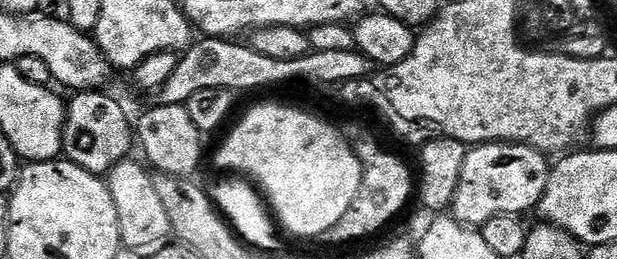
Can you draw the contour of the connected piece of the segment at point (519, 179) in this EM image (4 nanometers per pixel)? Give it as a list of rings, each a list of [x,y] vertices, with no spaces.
[[[482,143],[473,146],[466,153],[462,161],[462,171],[458,177],[458,187],[452,197],[450,214],[459,223],[473,229],[479,228],[490,217],[499,215],[523,216],[523,211],[528,211],[537,206],[542,193],[548,184],[550,163],[547,163],[545,152],[537,151],[535,147],[527,147],[524,143]]]

